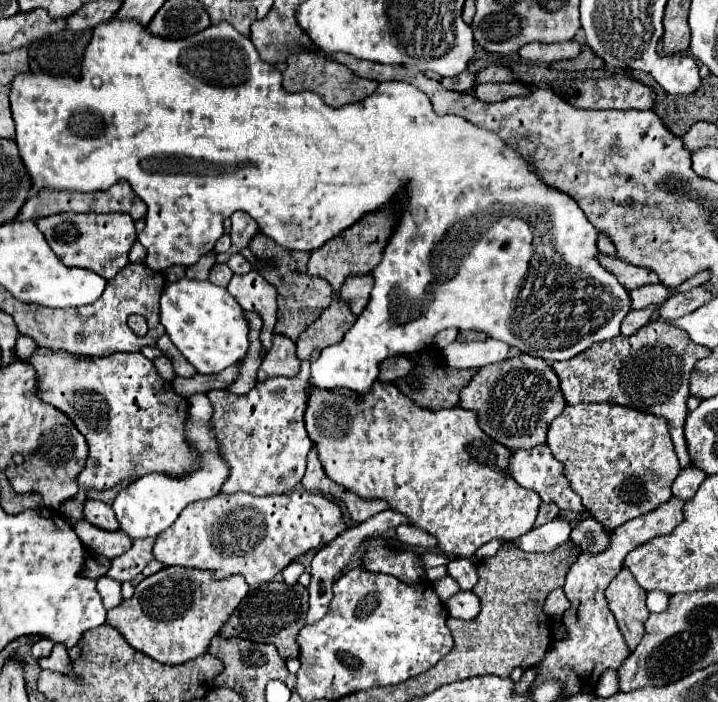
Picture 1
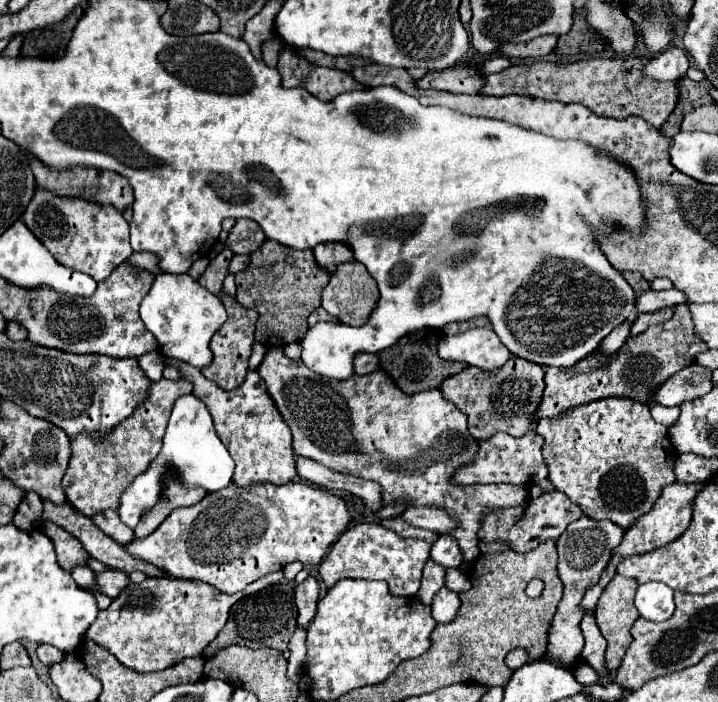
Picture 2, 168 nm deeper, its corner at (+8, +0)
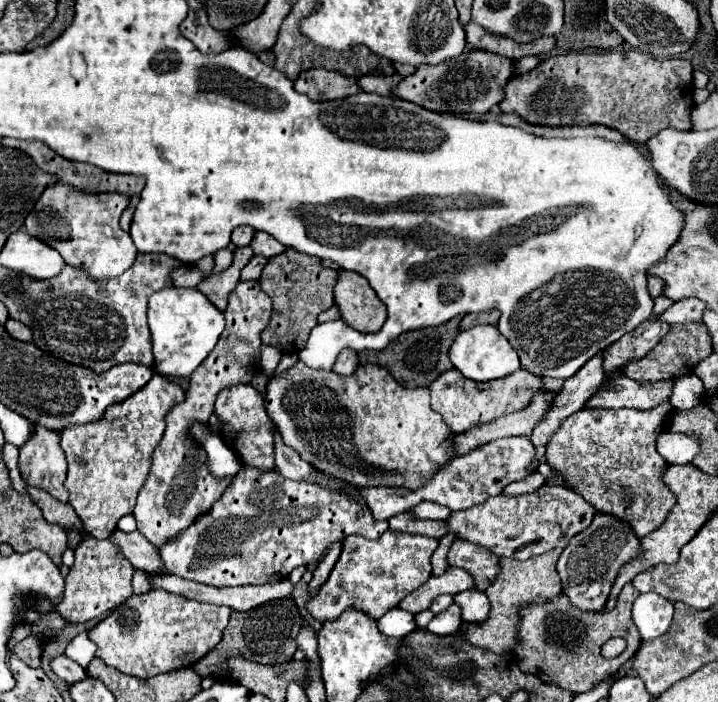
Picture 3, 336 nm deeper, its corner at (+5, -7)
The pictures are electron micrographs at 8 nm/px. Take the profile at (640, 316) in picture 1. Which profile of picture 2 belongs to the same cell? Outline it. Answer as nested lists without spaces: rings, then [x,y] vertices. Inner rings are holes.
[[[624,321],[624,325],[618,325],[602,343],[600,343],[600,353],[616,353],[622,345],[624,345],[624,341],[626,341],[626,337],[628,337],[628,333],[630,333],[630,321]]]

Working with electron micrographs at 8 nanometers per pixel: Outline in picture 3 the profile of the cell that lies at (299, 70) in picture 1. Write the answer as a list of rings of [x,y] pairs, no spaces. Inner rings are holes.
[[[325,68],[305,70],[295,80],[295,90],[309,96],[313,102],[349,98],[361,92],[355,78],[347,78],[339,72],[329,72]]]

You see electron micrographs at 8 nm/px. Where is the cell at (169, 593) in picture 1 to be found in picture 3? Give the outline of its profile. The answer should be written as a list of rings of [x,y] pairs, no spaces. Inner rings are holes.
[[[149,590],[139,596],[129,596],[111,616],[89,632],[89,638],[97,644],[95,656],[107,666],[129,676],[153,678],[163,672],[193,666],[211,652],[223,640],[223,630],[227,628],[231,612],[229,606],[215,606],[161,590]]]

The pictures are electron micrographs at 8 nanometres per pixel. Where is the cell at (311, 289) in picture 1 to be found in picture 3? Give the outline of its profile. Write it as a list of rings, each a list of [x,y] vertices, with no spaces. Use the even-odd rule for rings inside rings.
[[[287,248],[281,256],[271,258],[261,274],[261,288],[273,300],[273,316],[269,326],[261,332],[263,344],[279,348],[283,354],[297,354],[303,350],[311,328],[317,324],[319,312],[333,306],[333,286],[337,282],[337,270],[325,268],[317,256],[301,254]]]

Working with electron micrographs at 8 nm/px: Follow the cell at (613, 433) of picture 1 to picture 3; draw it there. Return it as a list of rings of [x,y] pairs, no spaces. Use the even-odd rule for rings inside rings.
[[[669,402],[651,410],[581,408],[565,418],[551,436],[545,460],[555,472],[567,476],[567,488],[593,504],[595,512],[625,520],[641,538],[659,528],[677,502],[663,482],[667,462],[657,452],[657,436],[663,430],[663,416],[669,412]]]

